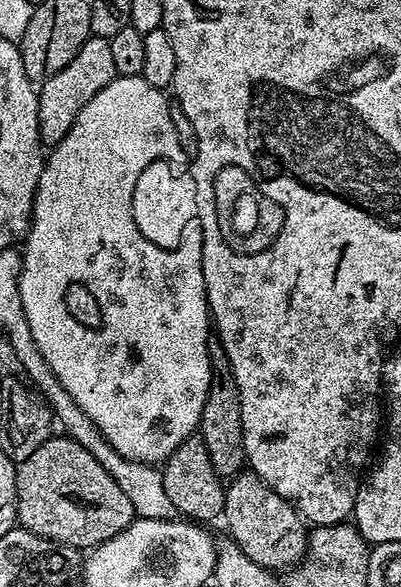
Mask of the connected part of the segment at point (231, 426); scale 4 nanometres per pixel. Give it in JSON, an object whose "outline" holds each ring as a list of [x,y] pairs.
{"outline":[[[215,335],[207,343],[211,371],[211,383],[207,387],[207,403],[203,403],[203,415],[199,426],[199,436],[211,455],[211,463],[222,479],[232,479],[246,468],[245,448],[243,447],[243,407],[239,399],[239,387],[231,371],[231,363],[223,343]]]}

